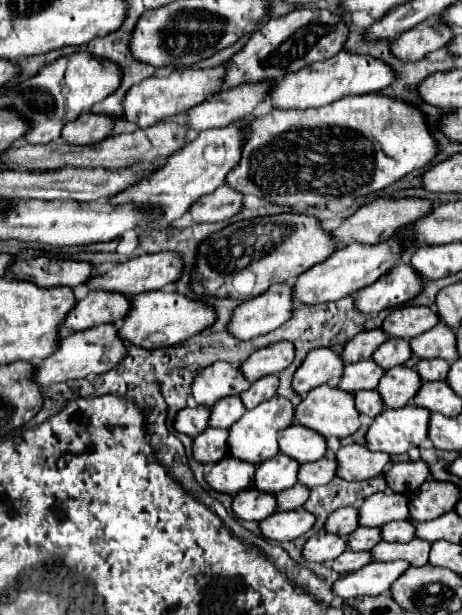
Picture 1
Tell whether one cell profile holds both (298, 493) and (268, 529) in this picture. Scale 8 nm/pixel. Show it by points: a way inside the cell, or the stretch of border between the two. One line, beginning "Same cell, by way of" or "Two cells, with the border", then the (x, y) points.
Two cells, with the border (277, 511), (297, 510), (298, 508), (303, 507)

